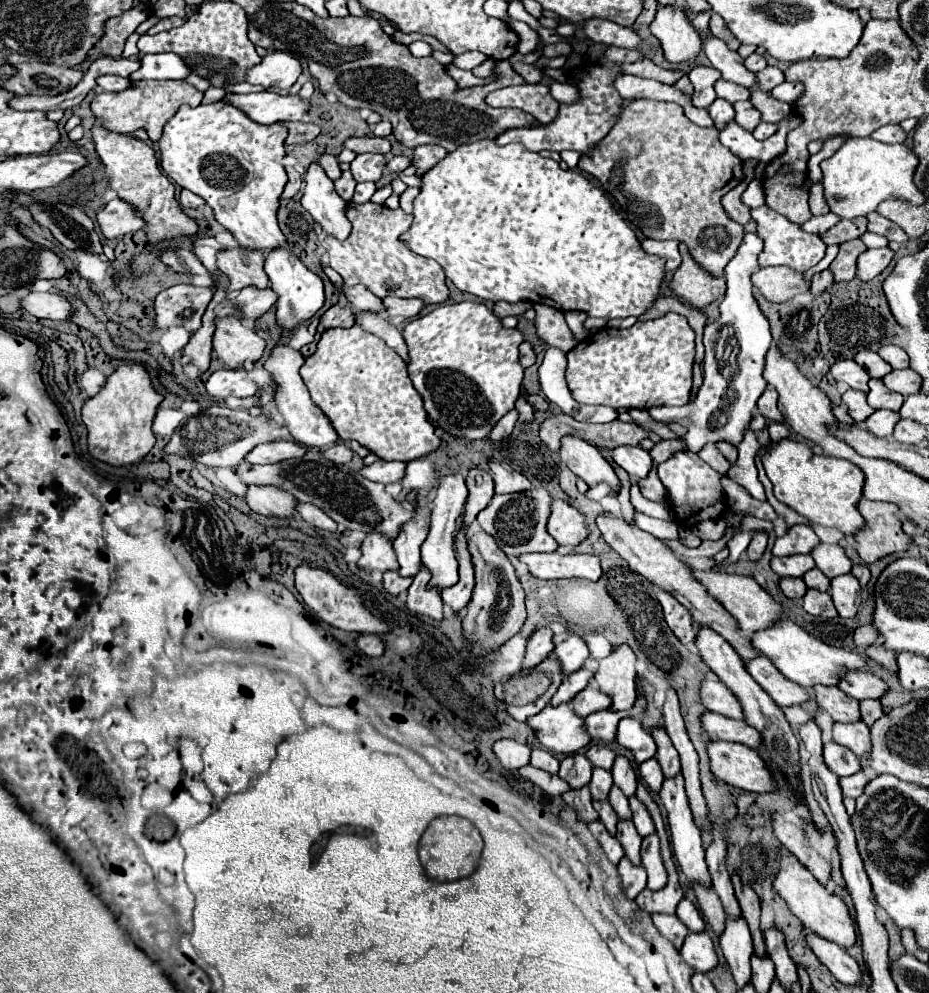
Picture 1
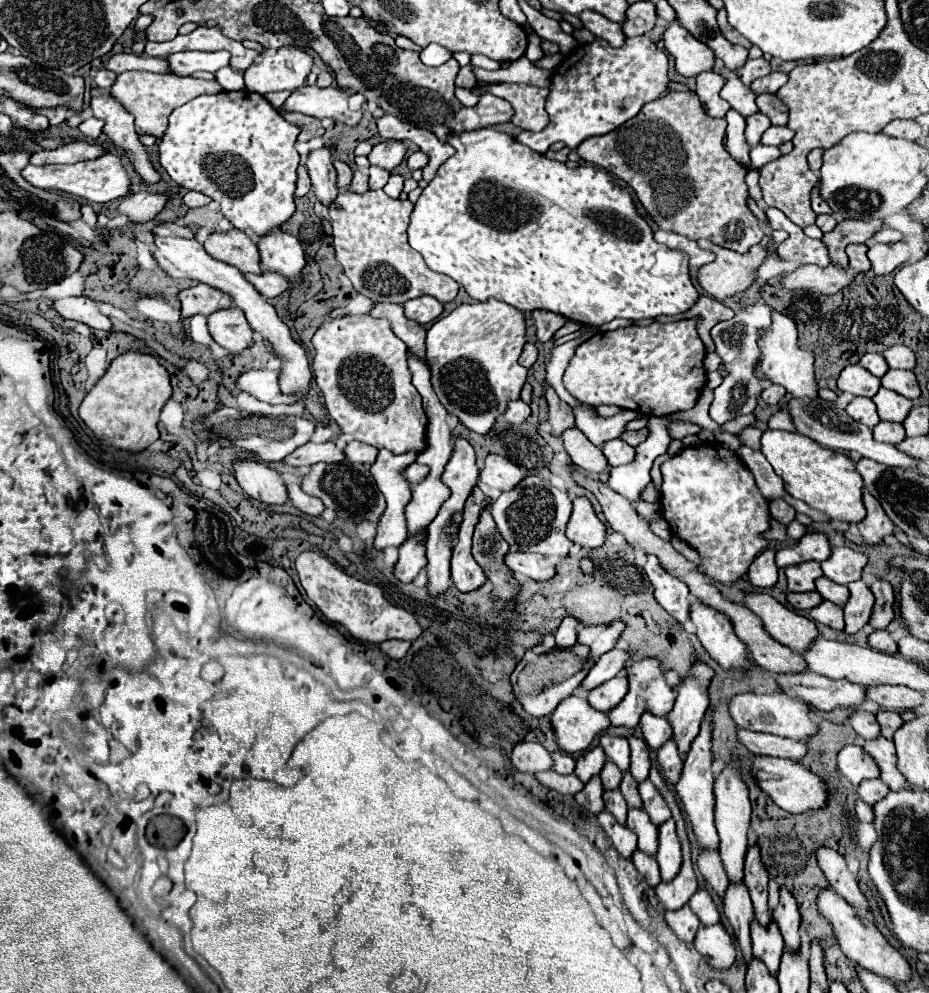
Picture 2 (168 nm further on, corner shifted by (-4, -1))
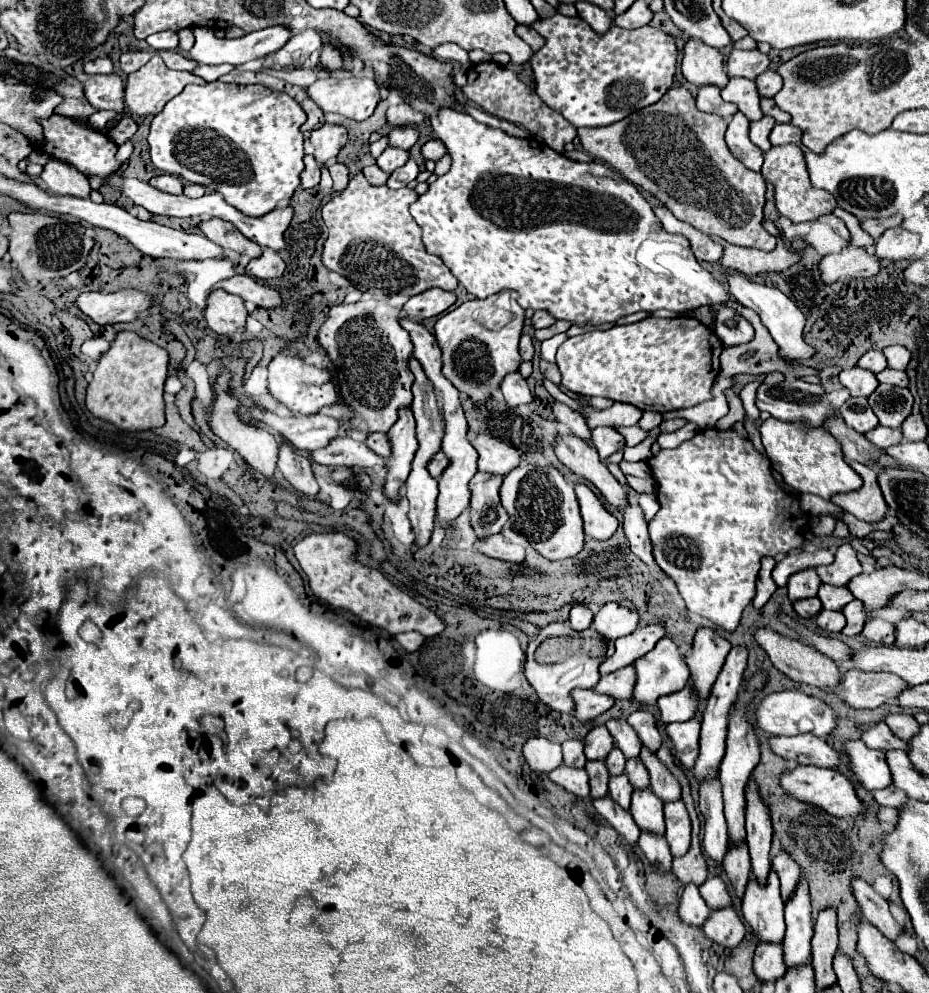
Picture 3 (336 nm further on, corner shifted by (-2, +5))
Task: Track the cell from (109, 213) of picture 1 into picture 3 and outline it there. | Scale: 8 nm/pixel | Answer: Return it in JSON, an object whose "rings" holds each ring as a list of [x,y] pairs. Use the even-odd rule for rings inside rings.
{"rings":[[[162,174],[162,176],[154,176],[150,180],[150,184],[162,192],[168,192],[168,194],[182,194],[182,182],[170,174]]]}

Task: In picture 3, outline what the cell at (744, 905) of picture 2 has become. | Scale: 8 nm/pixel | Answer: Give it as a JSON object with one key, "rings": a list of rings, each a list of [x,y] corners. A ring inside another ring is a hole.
{"rings":[[[740,844],[738,848],[728,848],[722,866],[726,870],[726,876],[728,876],[730,884],[732,884],[732,888],[734,888],[736,898],[742,900],[746,884],[750,880],[750,868],[752,868],[746,844]]]}

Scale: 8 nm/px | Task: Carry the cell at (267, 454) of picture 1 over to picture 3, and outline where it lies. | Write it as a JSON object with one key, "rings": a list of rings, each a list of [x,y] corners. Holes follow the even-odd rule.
{"rings":[[[346,436],[334,438],[326,448],[318,448],[310,452],[310,460],[326,466],[362,466],[362,468],[384,466],[384,458],[368,450],[364,442],[356,442]]]}

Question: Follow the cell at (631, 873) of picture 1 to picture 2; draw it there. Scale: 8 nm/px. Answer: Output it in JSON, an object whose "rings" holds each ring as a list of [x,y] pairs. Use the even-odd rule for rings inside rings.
{"rings":[[[636,850],[634,856],[632,856],[632,860],[634,860],[636,870],[644,876],[644,880],[646,880],[650,886],[658,886],[658,884],[660,884],[660,880],[662,880],[662,878],[660,878],[660,868],[658,868],[658,862],[656,862],[654,856],[648,856],[648,854]]]}

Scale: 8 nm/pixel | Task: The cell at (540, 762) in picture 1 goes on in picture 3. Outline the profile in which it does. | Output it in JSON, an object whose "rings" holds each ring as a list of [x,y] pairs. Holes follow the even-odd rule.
{"rings":[[[566,740],[562,744],[562,752],[564,752],[564,764],[566,766],[574,766],[574,768],[584,768],[586,758],[584,758],[584,744],[580,740]]]}

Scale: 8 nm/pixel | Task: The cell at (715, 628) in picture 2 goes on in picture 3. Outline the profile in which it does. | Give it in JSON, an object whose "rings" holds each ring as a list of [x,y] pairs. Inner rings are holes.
{"rings":[[[706,428],[706,430],[700,430],[692,440],[688,440],[686,444],[674,448],[674,450],[660,450],[658,456],[652,456],[648,460],[648,466],[652,468],[652,474],[654,474],[654,480],[658,484],[658,502],[660,502],[660,510],[658,514],[652,518],[652,522],[648,524],[648,530],[650,530],[650,538],[652,538],[652,546],[654,546],[654,560],[656,564],[676,582],[688,610],[700,614],[704,620],[708,620],[712,626],[720,626],[722,630],[726,632],[734,632],[738,622],[740,622],[740,614],[744,610],[746,604],[752,602],[754,598],[754,582],[756,582],[756,576],[758,576],[758,570],[760,570],[760,558],[762,556],[776,556],[776,554],[786,554],[790,552],[792,548],[800,546],[802,544],[802,534],[800,530],[806,528],[808,524],[808,516],[800,510],[798,506],[798,498],[794,496],[788,496],[786,492],[782,492],[772,474],[770,474],[770,462],[758,454],[752,446],[750,440],[746,438],[740,438],[734,430],[716,430],[716,428]]]}

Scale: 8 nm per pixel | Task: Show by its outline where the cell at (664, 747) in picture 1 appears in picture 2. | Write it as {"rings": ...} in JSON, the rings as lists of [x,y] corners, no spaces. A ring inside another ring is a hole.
{"rings":[[[694,660],[688,676],[676,688],[678,698],[672,712],[666,718],[672,722],[680,754],[686,754],[690,750],[692,740],[698,736],[700,722],[710,706],[708,688],[712,678],[714,670],[706,666],[702,660]]]}

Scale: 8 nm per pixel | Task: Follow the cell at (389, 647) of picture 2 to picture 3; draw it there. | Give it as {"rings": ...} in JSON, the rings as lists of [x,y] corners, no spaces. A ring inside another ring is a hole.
{"rings":[[[418,632],[398,634],[398,636],[394,636],[394,638],[396,638],[396,642],[398,642],[406,652],[416,652],[416,650],[422,646],[422,642],[424,642],[424,636],[420,636]]]}

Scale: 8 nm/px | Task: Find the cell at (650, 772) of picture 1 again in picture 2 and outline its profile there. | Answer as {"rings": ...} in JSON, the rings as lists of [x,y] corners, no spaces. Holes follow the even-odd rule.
{"rings":[[[672,738],[658,750],[658,764],[660,764],[660,770],[666,778],[666,782],[676,784],[680,780],[682,766],[684,766],[684,756],[678,752],[678,746]]]}

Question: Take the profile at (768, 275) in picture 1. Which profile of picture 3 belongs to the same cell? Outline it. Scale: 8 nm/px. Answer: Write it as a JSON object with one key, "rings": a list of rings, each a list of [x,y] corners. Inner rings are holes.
{"rings":[[[846,246],[836,254],[824,256],[818,264],[820,280],[826,284],[846,278],[868,278],[878,274],[878,270],[880,260],[876,256],[868,254],[864,248],[852,248],[852,246]]]}

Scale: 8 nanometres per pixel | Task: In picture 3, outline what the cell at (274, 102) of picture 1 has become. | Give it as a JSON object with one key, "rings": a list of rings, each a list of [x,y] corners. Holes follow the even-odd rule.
{"rings":[[[320,78],[306,88],[306,94],[322,108],[322,112],[336,112],[352,120],[366,120],[380,96],[374,78]]]}

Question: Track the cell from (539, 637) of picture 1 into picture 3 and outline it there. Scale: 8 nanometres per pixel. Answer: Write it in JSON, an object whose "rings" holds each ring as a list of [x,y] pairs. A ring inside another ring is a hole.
{"rings":[[[574,604],[572,610],[570,610],[570,618],[568,618],[568,622],[570,622],[572,630],[586,630],[586,628],[590,626],[592,618],[594,618],[594,614],[592,614],[590,608],[580,606],[580,604]]]}

